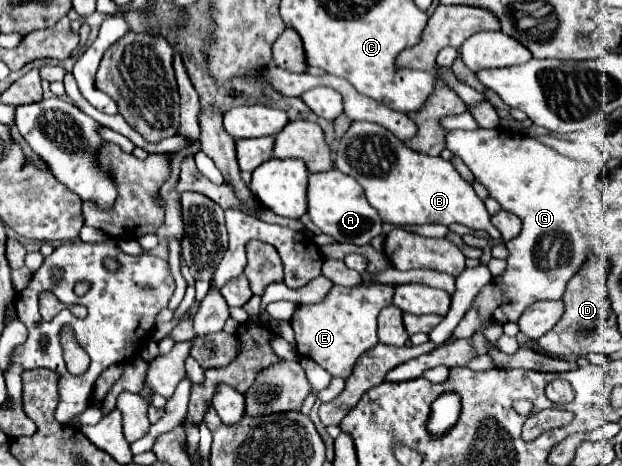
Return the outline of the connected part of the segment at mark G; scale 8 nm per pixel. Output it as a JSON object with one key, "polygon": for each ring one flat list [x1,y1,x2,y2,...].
{"polygon":[[455,129,449,131,445,137,447,149,461,157,465,165,471,169,477,181,481,181,489,195,495,197,501,205,501,209,515,213,523,221,523,229,513,241,505,241,505,247,509,251,507,257,507,269,493,277,481,293,473,299,471,309,479,311,481,327,475,333,483,333,489,325,505,325,509,321,517,321,521,313,535,301,541,299,561,299,565,293,567,281,581,269,581,265,587,261,587,247,589,239,579,233,575,223,575,209,579,207,581,197,581,177,583,177,583,165,557,153,555,149,543,145,541,141,509,131,509,129,475,129,475,131,463,131]]}

